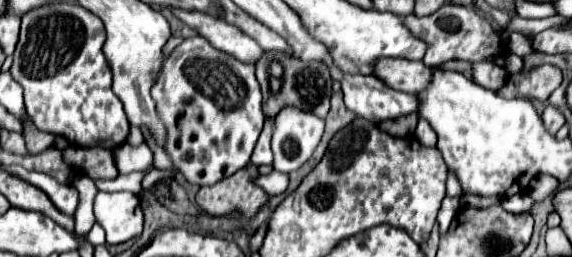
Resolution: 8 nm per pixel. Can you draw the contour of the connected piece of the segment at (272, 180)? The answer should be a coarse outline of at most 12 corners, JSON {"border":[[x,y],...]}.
{"border":[[280,172],[260,176],[258,184],[270,196],[284,194],[290,178]]}

